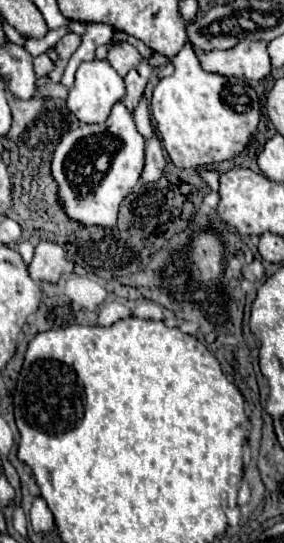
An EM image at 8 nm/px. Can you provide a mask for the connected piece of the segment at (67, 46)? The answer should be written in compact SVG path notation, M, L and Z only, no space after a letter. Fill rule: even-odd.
M67 34L67 36L63 36L59 40L59 44L57 44L57 56L59 56L59 60L55 62L55 70L51 72L53 80L61 80L65 64L69 62L71 54L79 48L79 44L81 44L81 36L79 34Z

